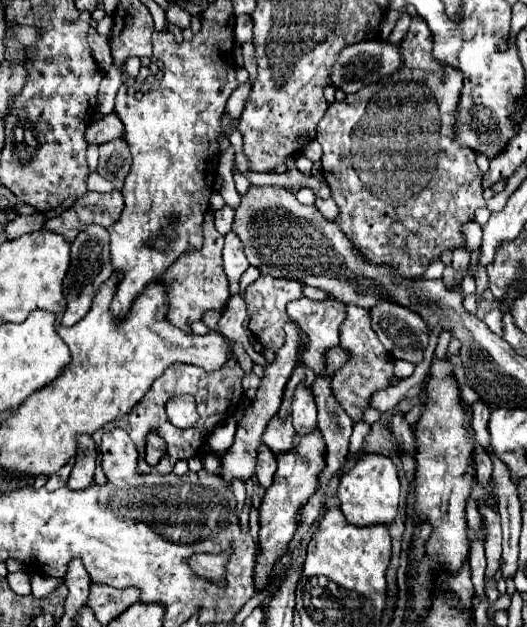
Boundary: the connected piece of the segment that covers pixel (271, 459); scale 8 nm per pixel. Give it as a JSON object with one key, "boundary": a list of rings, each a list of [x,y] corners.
{"boundary":[[[265,448],[259,450],[257,454],[257,468],[255,468],[255,474],[257,474],[257,480],[263,488],[269,488],[271,482],[273,482],[273,474],[277,470],[277,456]]]}

